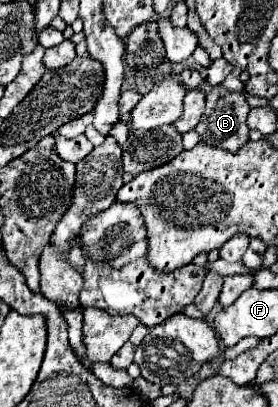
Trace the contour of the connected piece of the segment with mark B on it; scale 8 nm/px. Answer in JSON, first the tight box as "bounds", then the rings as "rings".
{"bounds":[196,86,250,152],"rings":[[[214,86],[208,92],[206,112],[200,118],[196,132],[202,136],[202,142],[236,152],[248,142],[248,112],[250,106],[244,92]]]}

